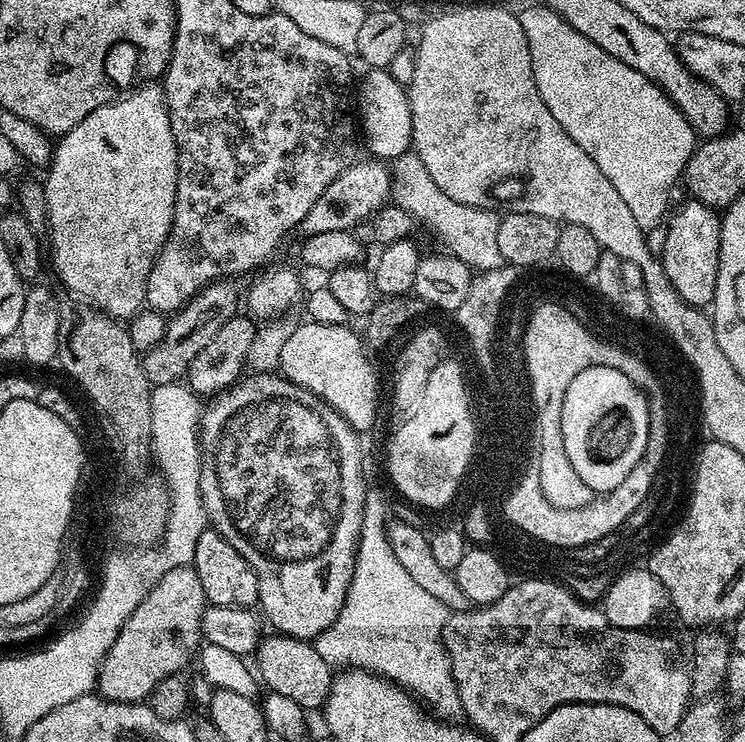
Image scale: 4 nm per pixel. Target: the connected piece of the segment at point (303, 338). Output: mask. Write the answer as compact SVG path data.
M303 323L292 328L283 343L279 375L326 401L357 434L364 434L376 420L380 384L376 381L375 366L368 361L361 333L351 332L348 324Z

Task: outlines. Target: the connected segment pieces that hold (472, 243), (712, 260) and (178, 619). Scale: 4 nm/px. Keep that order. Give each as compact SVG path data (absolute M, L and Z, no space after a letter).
M414 150L404 152L397 160L391 161L390 180L391 203L406 210L406 214L410 214L417 225L425 224L448 247L445 249L466 262L473 273L489 272L506 264L497 243L501 217L487 212L487 207L484 206L454 202L450 194L438 190L438 182L430 178L426 166L422 166L422 158L418 158Z
M688 198L685 201L676 213L673 211L667 217L663 229L664 249L659 249L658 259L663 262L666 278L670 278L670 283L681 298L695 308L704 308L711 305L714 286L718 282L720 216L700 200Z
M192 565L175 567L162 575L161 580L153 586L147 596L147 607L152 607L160 624L140 624L139 611L132 612L126 620L114 646L100 661L98 692L106 700L139 704L152 695L154 686L162 678L183 673L188 663L195 661L202 647L200 623L202 614L208 604L202 590L202 581L198 579Z

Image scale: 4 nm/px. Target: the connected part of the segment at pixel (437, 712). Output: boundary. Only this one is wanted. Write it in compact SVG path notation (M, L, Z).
M372 490L365 491L360 545L356 547L356 565L352 571L352 581L338 618L314 641L318 654L322 654L329 666L335 666L337 669L344 670L349 666L363 668L375 676L382 676L393 684L399 684L437 718L456 718L461 715L460 699L450 670L450 658L444 649L444 624L449 615L448 607L438 602L438 598L426 594L426 590L422 590L422 586L416 585L414 578L410 578L410 574L402 570L398 558L394 558L390 550L384 500Z

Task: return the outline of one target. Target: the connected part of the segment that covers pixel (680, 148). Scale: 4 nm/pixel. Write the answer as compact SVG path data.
M528 8L519 13L519 18L530 46L534 82L542 102L558 118L562 130L610 178L638 226L659 229L669 211L672 187L683 177L684 168L698 147L690 122L650 78L630 70L626 62L618 62L602 46L594 46L590 38L578 34L551 8Z

